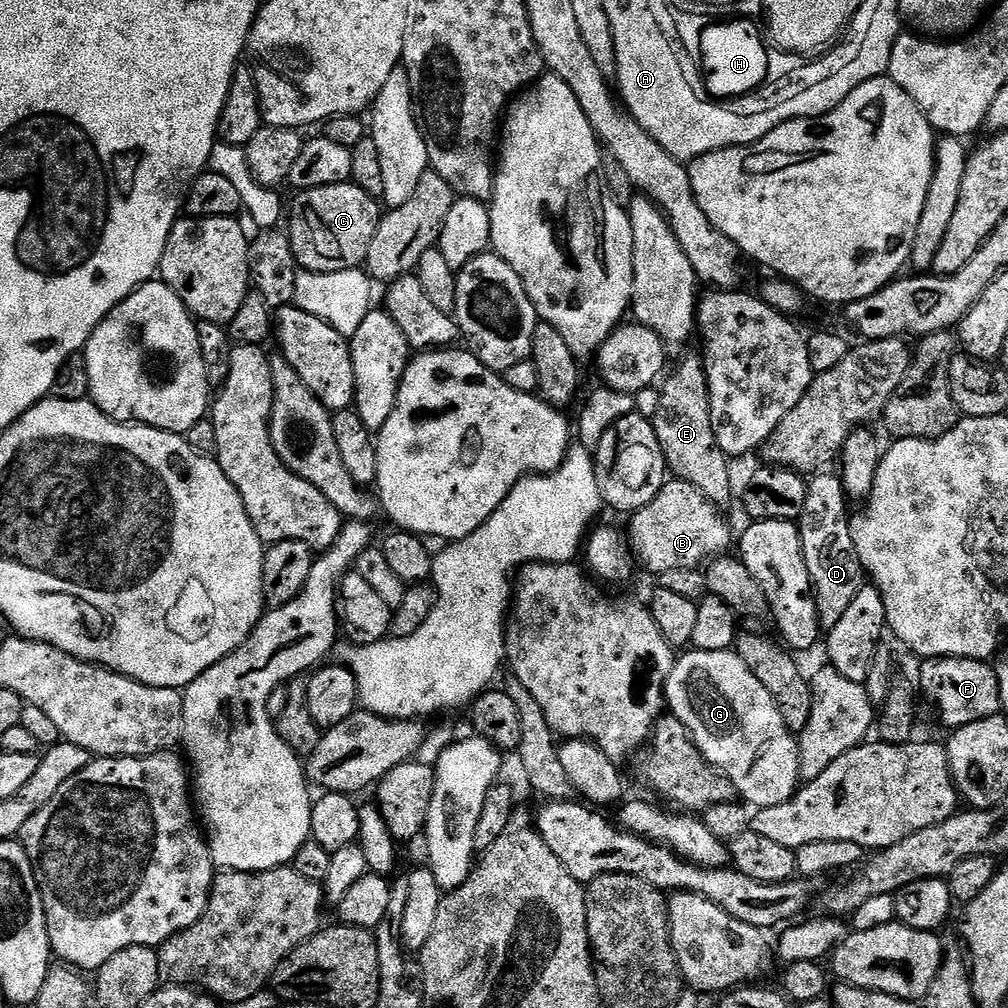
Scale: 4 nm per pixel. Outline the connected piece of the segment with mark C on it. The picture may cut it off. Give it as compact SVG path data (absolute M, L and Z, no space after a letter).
M351 182L306 188L295 195L292 217L288 216L286 220L286 231L297 265L306 272L360 268L368 259L370 242L374 242L374 234L380 225L382 208L377 197L366 194L366 190Z

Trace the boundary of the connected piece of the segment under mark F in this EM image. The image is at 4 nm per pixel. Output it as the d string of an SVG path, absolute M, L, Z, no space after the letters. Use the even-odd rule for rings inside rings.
M941 656L928 658L920 668L919 687L928 695L930 703L936 707L942 723L948 730L970 726L982 718L990 718L1001 711L1000 683L996 668L983 660L967 660L961 656ZM924 687L924 688L923 688Z

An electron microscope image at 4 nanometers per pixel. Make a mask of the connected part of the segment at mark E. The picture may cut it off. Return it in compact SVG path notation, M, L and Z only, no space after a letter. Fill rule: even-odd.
M703 355L684 356L676 369L667 373L660 397L656 400L656 413L650 419L654 434L662 446L667 471L677 480L694 485L717 508L727 509L732 500L732 468L730 458L714 438L714 422L710 422L710 386L706 378Z

